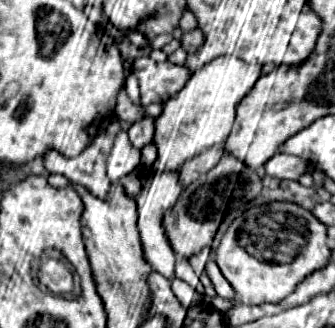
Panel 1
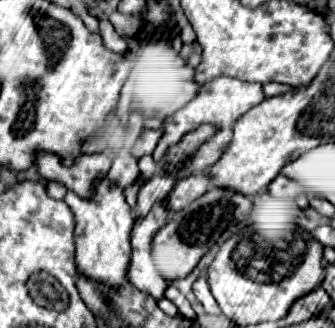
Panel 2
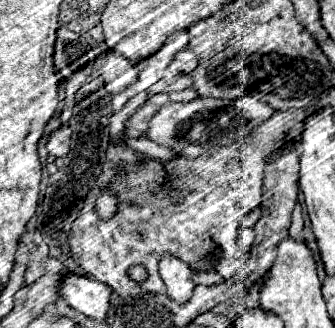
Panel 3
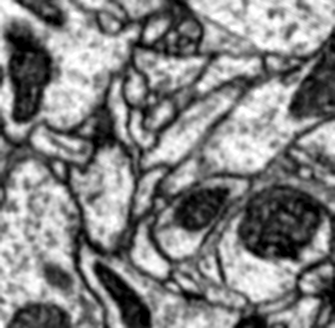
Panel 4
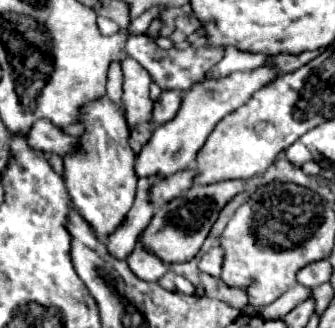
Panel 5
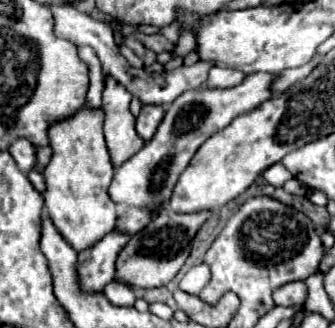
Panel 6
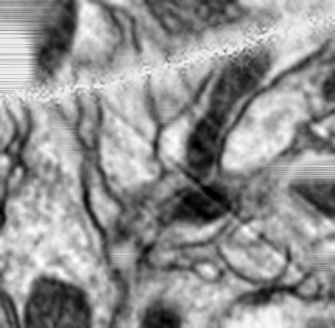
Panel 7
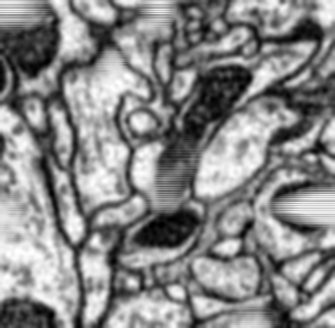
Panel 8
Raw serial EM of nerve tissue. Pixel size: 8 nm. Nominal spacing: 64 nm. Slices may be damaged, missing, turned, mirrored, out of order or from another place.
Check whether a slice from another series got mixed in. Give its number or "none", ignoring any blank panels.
3

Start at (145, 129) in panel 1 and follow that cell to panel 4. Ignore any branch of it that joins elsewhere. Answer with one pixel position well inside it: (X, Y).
(165, 111)

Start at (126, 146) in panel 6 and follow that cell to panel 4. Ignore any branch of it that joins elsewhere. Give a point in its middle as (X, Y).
(135, 88)

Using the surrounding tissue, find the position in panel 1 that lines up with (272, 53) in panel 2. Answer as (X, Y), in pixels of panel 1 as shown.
(270, 30)

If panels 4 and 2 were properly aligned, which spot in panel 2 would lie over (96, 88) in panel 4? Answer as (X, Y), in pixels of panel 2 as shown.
(96, 105)

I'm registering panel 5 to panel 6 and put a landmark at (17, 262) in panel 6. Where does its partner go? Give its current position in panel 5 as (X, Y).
(37, 239)

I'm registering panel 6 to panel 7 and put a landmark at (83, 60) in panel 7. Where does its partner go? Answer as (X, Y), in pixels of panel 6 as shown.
(49, 98)

